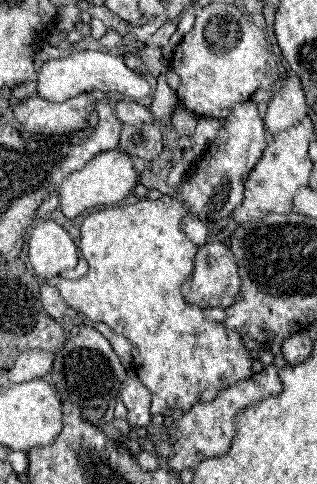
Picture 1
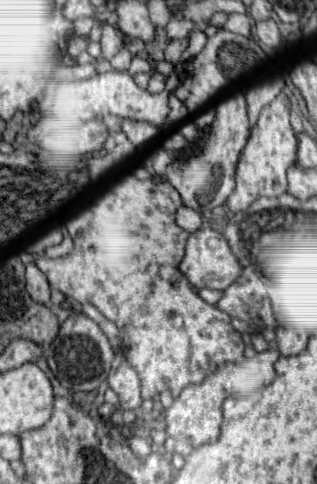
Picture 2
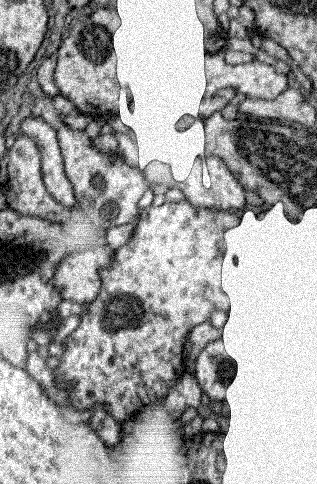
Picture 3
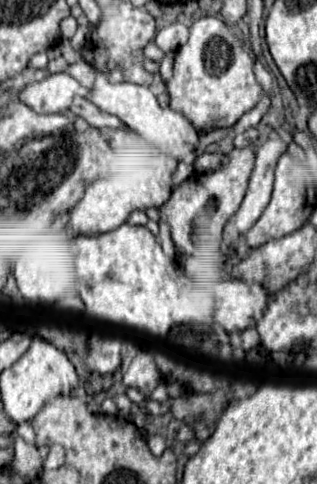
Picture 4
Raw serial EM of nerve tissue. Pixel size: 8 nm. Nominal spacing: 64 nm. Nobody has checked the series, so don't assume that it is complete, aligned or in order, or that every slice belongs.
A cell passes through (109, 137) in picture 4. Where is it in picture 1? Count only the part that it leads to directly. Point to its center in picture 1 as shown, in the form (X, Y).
(144, 141)

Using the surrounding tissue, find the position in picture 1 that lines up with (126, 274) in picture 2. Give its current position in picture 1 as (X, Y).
(139, 294)

